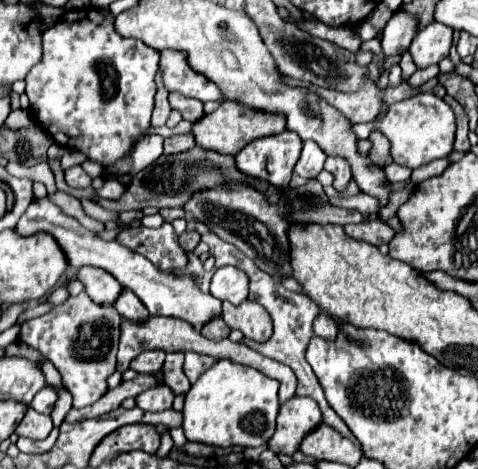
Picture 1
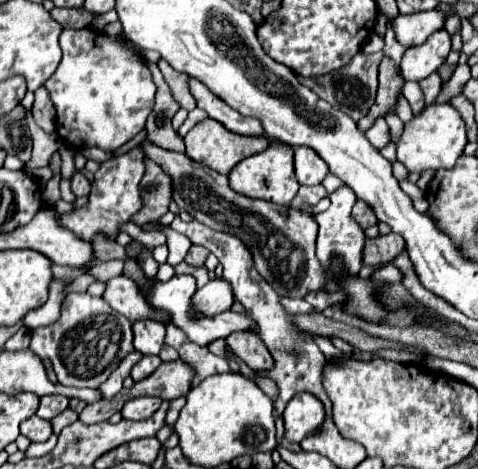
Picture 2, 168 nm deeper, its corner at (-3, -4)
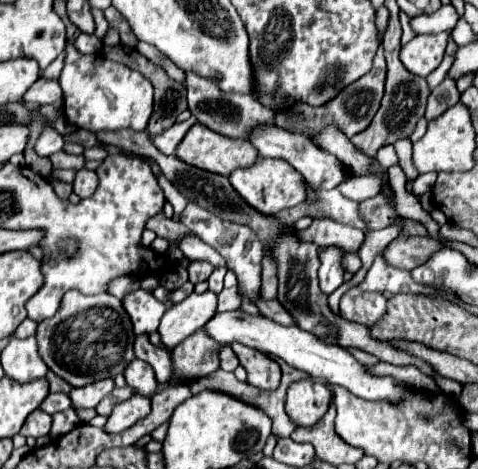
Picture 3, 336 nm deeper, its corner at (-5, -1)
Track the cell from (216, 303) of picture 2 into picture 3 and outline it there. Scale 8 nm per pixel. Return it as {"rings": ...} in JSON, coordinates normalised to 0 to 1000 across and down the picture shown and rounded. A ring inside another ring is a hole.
{"rings":[[[431,620],[423,629],[402,625],[385,642],[356,650],[343,676],[335,680],[331,710],[339,736],[360,748],[364,736],[381,731],[410,701],[427,697],[452,667],[452,625]]]}

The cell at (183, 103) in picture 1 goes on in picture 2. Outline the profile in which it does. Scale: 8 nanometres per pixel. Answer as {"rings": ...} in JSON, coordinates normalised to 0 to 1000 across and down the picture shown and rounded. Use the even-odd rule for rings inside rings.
{"rings":[[[335,128],[331,132],[331,145],[339,149],[343,171],[356,179],[356,196],[372,213],[372,222],[381,230],[389,230],[389,235],[406,235],[410,230],[410,217],[406,217],[406,209],[402,209],[402,200],[393,192],[393,179],[389,179],[393,162],[381,158],[381,154],[368,154],[347,128]]]}

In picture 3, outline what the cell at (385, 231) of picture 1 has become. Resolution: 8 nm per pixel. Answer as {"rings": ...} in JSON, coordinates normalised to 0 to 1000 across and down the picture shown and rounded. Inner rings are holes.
{"rings":[[[833,505],[808,527],[808,557],[833,565],[833,574],[866,574],[891,561],[925,527],[933,522],[904,505]]]}

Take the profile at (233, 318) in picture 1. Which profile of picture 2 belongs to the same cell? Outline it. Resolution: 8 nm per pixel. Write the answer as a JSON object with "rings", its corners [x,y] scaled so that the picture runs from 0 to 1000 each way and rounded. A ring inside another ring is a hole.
{"rings":[[[536,704],[485,708],[473,721],[473,729],[490,746],[490,755],[502,768],[510,768],[527,789],[544,793],[544,789],[569,785],[569,759],[565,759],[556,733],[548,729],[548,721],[544,721],[544,712]]]}

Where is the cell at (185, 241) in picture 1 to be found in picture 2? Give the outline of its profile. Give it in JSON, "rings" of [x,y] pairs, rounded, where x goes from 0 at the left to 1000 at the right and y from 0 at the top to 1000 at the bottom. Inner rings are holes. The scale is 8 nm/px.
{"rings":[[[406,520],[406,525],[397,525],[397,533],[393,533],[393,542],[389,542],[389,559],[406,563],[406,567],[423,567],[427,554],[431,554],[431,546],[435,546],[435,533]]]}

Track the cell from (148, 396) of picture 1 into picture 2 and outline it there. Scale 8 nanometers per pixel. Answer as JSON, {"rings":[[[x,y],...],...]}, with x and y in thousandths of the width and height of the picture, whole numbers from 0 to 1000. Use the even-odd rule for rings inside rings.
{"rings":[[[297,844],[297,849],[276,849],[268,861],[255,870],[255,887],[264,896],[301,896],[314,891],[339,861],[339,849],[326,844]]]}

